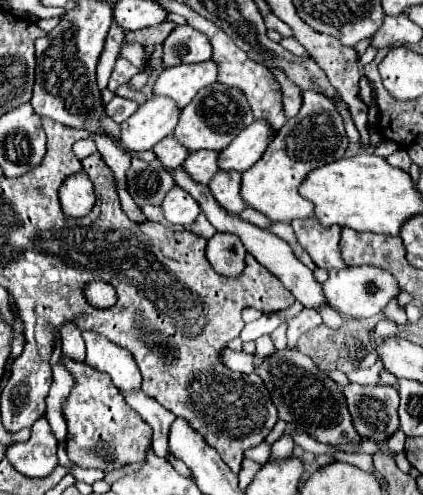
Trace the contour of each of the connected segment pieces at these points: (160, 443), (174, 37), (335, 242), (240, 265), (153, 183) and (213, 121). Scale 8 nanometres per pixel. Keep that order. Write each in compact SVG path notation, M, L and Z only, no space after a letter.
M143 392L123 394L123 396L131 406L135 406L135 410L141 414L141 418L151 426L151 430L153 430L151 446L157 456L165 458L169 454L165 438L169 434L169 426L173 424L175 416L169 410L163 410L163 406L159 406L159 402L155 402L153 398L147 398Z
M177 26L163 42L165 66L205 62L211 58L211 44L207 36L191 26Z
M315 218L291 220L291 226L297 234L299 244L309 252L309 256L319 268L331 270L345 266L339 254L339 234L341 234L339 226L325 228L319 222L315 222Z
M217 232L207 242L207 260L223 276L239 276L245 268L247 250L235 234Z
M133 158L131 168L127 170L127 186L137 206L159 206L175 186L175 180L167 170L163 170L163 166L151 166L149 162Z
M211 84L209 88L203 88L197 92L197 96L181 110L179 124L173 132L183 146L187 146L191 152L195 150L223 150L231 144L231 140L237 136L239 130L249 126L253 122L253 112L251 106L245 98L245 94L239 88L227 86L227 84Z

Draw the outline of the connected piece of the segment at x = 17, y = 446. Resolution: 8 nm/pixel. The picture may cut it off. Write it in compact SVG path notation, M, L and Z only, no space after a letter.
M39 418L31 428L31 438L7 446L7 458L11 464L29 478L45 478L51 474L57 462L57 440L51 434L49 422Z

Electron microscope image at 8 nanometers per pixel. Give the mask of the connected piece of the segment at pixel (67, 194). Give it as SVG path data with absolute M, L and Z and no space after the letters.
M85 170L71 174L59 188L61 208L67 216L79 218L91 212L95 204L95 190L89 174Z

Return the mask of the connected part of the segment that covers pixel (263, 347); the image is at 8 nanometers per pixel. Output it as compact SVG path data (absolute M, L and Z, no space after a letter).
M261 336L257 342L257 352L255 352L255 358L259 358L259 360L263 360L265 356L269 358L277 348L273 346L273 342L271 342L271 338L269 336Z

